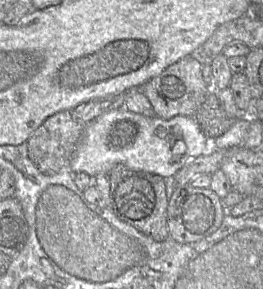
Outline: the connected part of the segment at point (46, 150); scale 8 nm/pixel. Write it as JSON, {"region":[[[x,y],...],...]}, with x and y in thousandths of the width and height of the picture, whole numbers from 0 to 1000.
{"region":[[[266,384],[194,398],[99,488],[106,543],[156,599],[217,602],[259,574],[316,443],[274,412]]]}

